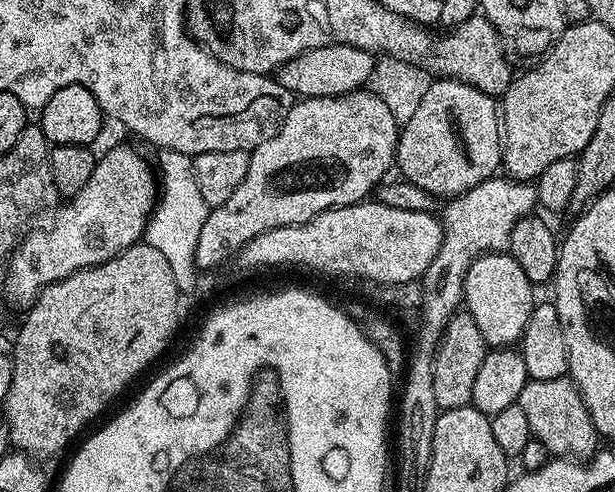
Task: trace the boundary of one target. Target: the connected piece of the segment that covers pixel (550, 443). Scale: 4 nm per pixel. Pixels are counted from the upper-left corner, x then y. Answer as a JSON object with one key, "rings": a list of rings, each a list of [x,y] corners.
{"rings":[[[568,376],[529,380],[522,390],[519,401],[522,411],[530,421],[533,437],[544,444],[545,450],[556,458],[591,458],[598,451],[598,433],[582,402],[582,394]]]}

